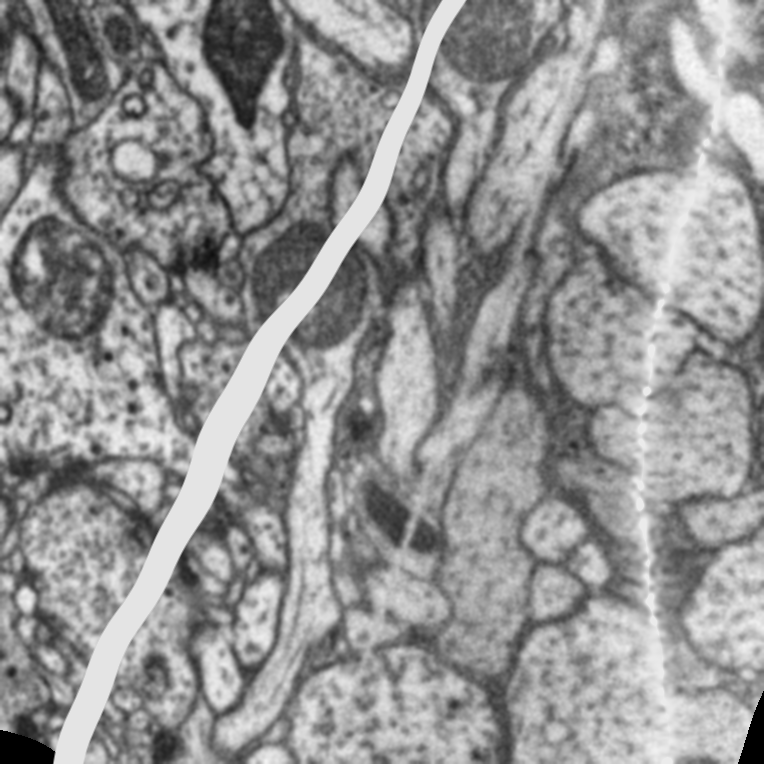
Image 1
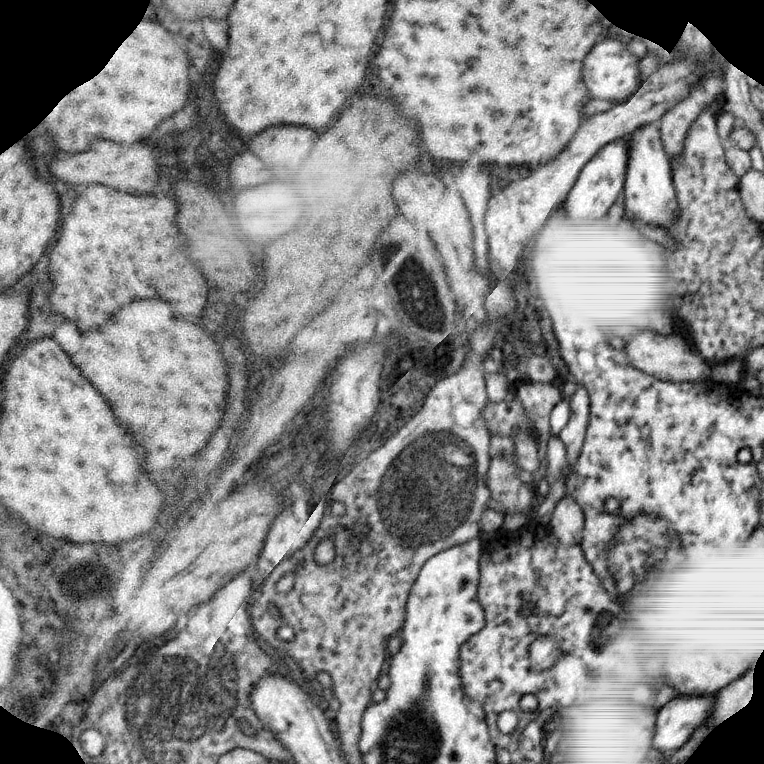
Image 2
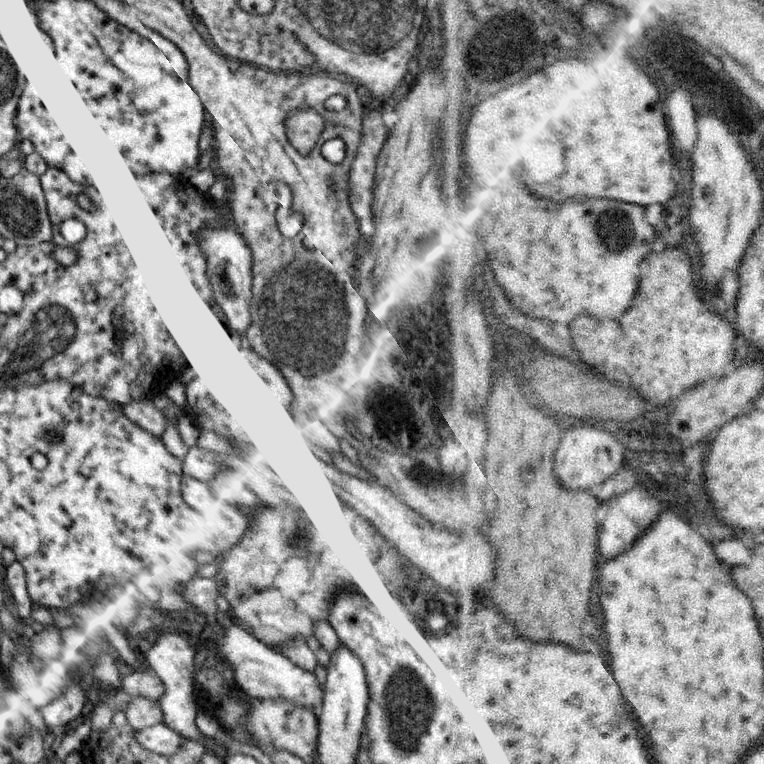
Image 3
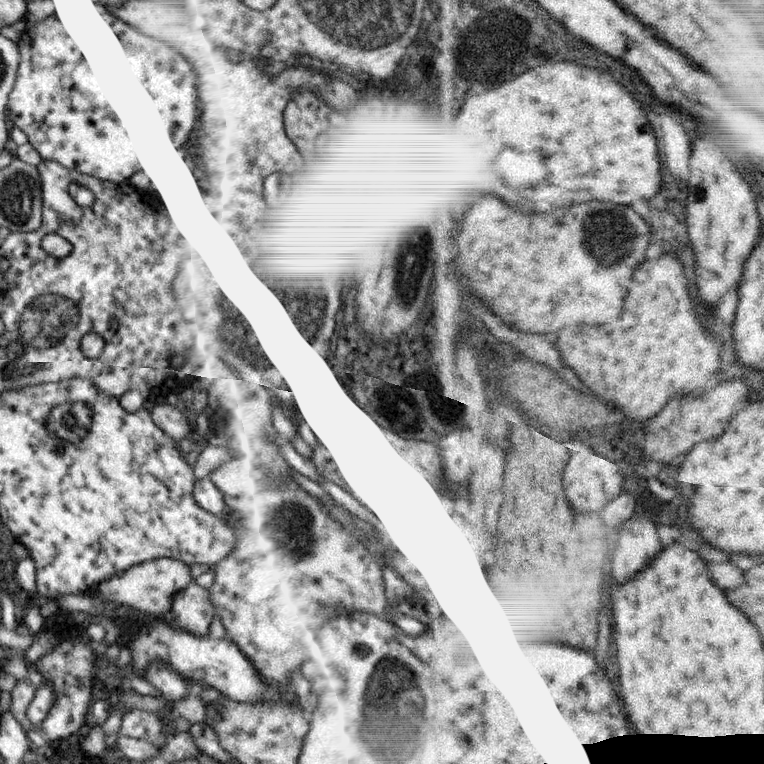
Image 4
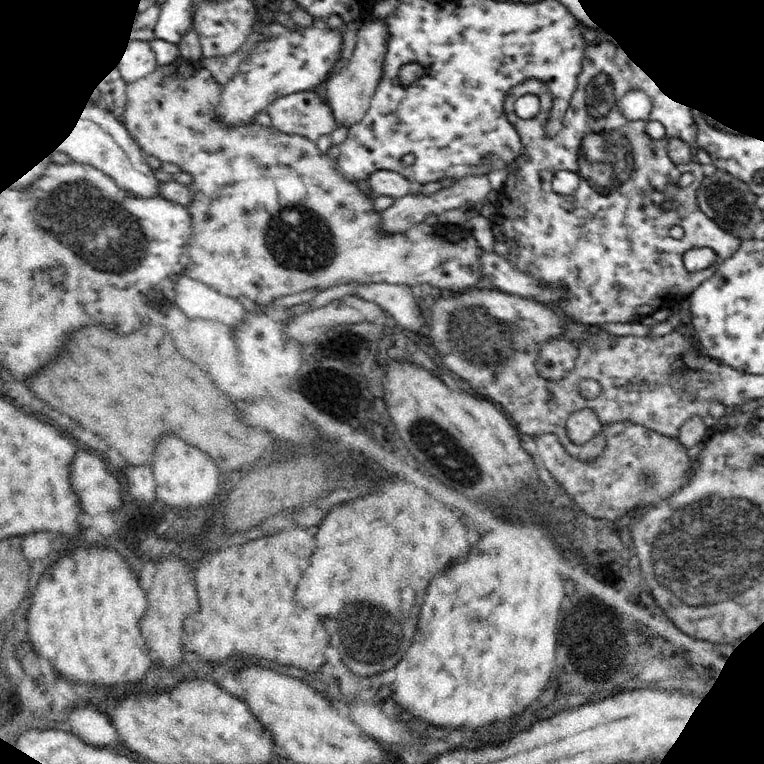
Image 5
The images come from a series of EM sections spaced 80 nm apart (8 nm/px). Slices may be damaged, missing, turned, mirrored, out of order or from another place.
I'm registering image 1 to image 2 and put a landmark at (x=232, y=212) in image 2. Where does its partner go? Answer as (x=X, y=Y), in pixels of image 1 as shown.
(x=584, y=528)

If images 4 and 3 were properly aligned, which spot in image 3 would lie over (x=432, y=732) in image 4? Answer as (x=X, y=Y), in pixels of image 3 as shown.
(x=447, y=735)

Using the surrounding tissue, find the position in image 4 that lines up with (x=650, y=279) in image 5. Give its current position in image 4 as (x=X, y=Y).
(x=131, y=222)

